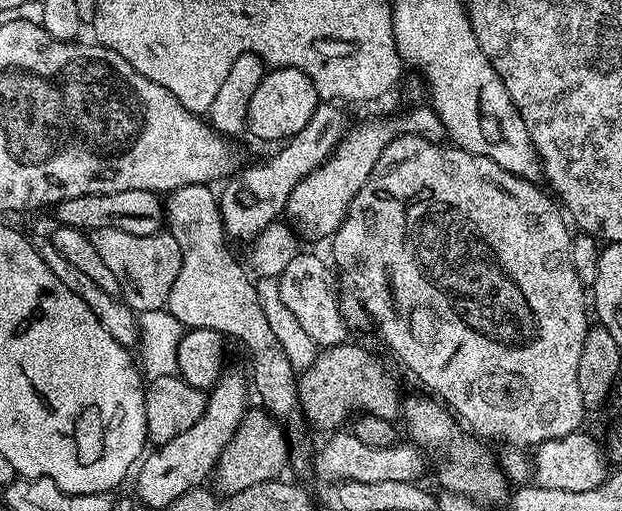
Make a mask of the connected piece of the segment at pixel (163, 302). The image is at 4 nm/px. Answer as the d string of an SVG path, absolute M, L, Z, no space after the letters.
M98 227L88 233L90 243L98 250L98 256L110 267L114 279L120 284L119 296L137 314L163 309L168 304L170 291L176 287L178 271L184 266L184 251L178 247L175 236L167 231L154 235L130 235L130 231L118 231L118 227Z

